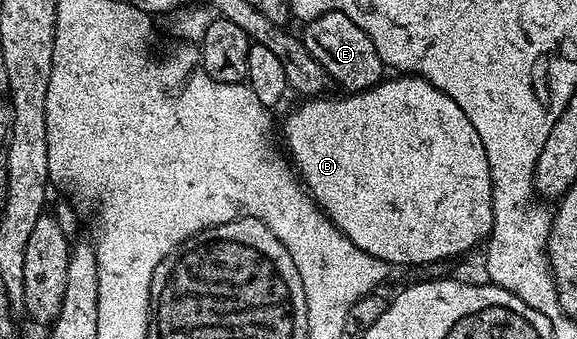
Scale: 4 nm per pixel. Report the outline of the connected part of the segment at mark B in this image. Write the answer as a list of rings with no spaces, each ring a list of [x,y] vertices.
[[[393,74],[393,77],[382,79],[380,84],[371,86],[362,92],[352,94],[341,94],[345,96],[337,97],[334,94],[326,95],[324,98],[309,98],[290,114],[285,120],[285,144],[289,147],[287,152],[288,159],[291,161],[292,167],[299,173],[299,179],[305,186],[306,193],[313,197],[313,201],[317,203],[317,207],[329,217],[329,221],[341,231],[347,238],[351,238],[351,242],[355,242],[355,246],[359,246],[359,250],[363,250],[367,254],[371,254],[380,260],[386,260],[391,266],[397,264],[435,264],[439,260],[449,260],[452,256],[461,256],[464,252],[469,252],[477,243],[488,241],[493,231],[493,183],[491,182],[491,170],[487,162],[487,154],[483,150],[483,142],[479,138],[479,133],[476,132],[475,126],[471,126],[471,122],[467,119],[467,114],[463,114],[463,110],[459,110],[459,106],[451,97],[443,90],[439,90],[435,86],[431,86],[429,80],[423,79],[422,76],[412,74]]]

